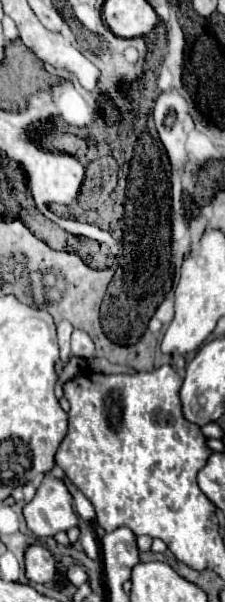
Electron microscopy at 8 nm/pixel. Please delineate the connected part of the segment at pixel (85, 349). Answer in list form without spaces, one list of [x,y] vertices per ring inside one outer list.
[[[75,328],[73,336],[71,336],[71,352],[73,352],[73,356],[83,356],[83,358],[93,356],[95,348],[93,348],[91,336],[87,332]]]

